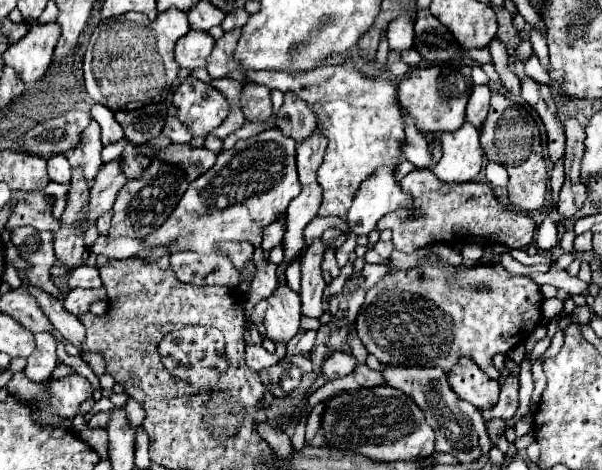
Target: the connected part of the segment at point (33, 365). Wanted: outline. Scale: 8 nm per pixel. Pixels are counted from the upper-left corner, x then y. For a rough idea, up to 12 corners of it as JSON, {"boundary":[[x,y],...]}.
{"boundary":[[34,333],[36,349],[24,369],[34,383],[50,379],[56,367],[56,341]]}

